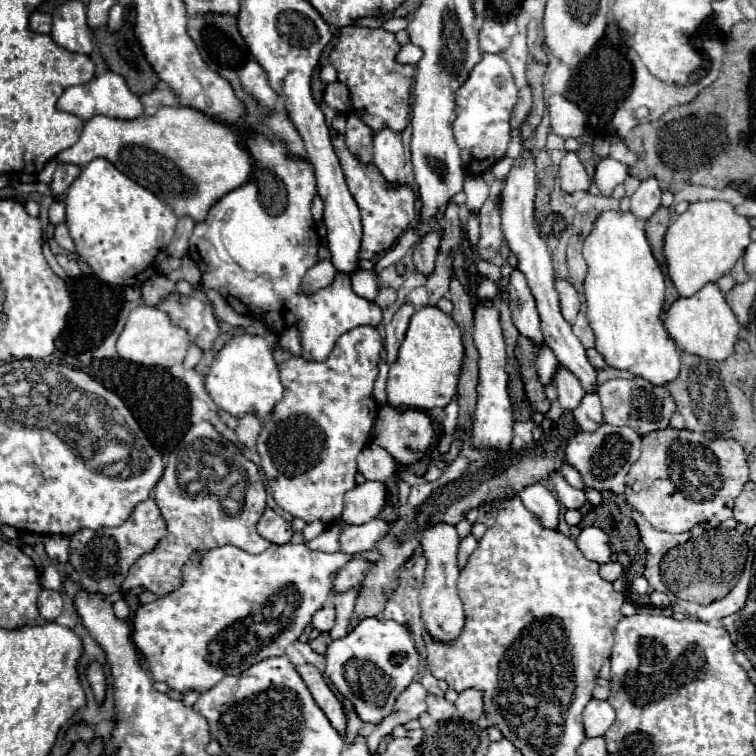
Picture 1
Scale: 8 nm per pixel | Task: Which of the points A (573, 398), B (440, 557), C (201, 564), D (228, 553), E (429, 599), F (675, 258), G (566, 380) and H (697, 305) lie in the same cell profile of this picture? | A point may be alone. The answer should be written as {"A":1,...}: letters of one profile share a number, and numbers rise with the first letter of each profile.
{"A":1,"B":2,"C":3,"D":3,"E":2,"F":4,"G":1,"H":5}

